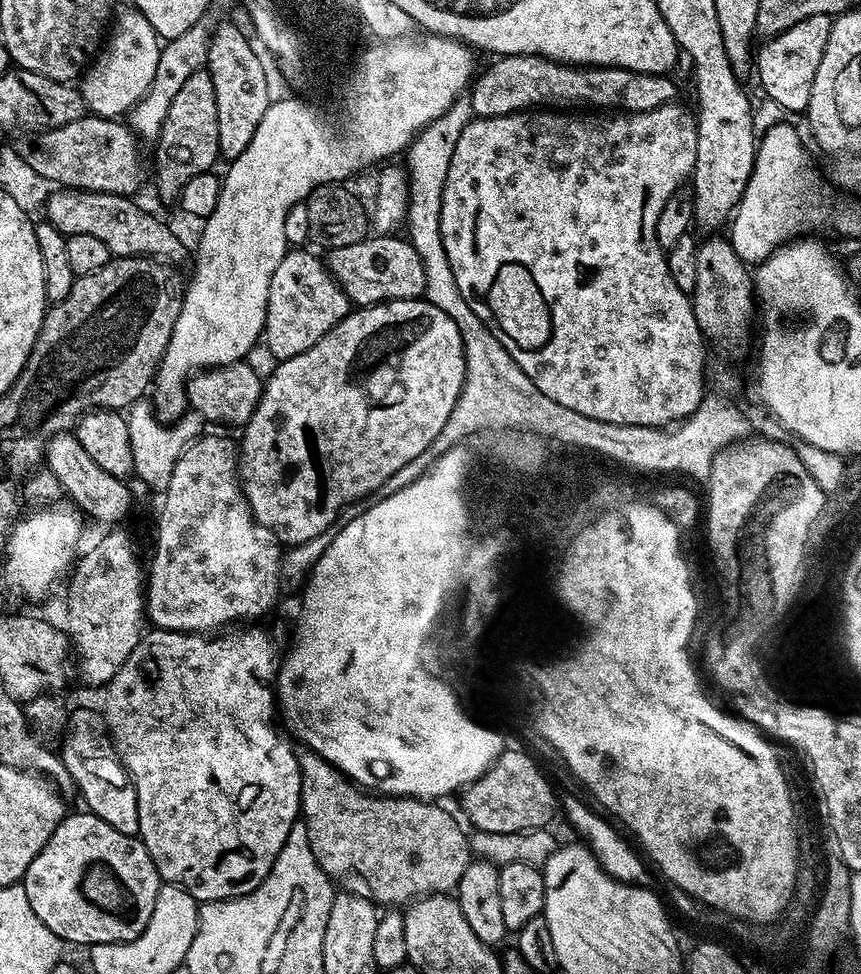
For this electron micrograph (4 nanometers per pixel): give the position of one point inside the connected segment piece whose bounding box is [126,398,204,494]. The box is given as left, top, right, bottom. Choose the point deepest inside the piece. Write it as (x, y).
(156, 446)

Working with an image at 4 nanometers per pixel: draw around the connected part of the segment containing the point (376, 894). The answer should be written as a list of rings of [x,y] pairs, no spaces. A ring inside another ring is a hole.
[[[312,750],[305,756],[303,753],[299,761],[302,820],[308,831],[310,850],[314,850],[316,864],[325,877],[357,872],[368,887],[367,895],[380,906],[407,906],[422,896],[448,894],[455,889],[470,859],[469,837],[460,829],[459,819],[456,821],[436,802],[414,800],[410,796],[382,796],[357,788],[319,751]]]

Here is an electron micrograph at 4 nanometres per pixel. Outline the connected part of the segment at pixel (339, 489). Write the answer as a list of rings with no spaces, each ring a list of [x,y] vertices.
[[[423,298],[387,300],[385,304],[370,304],[349,311],[344,320],[334,325],[317,344],[310,346],[310,350],[289,360],[279,361],[275,367],[276,369],[263,381],[263,392],[253,416],[242,428],[244,437],[238,440],[238,475],[252,519],[281,545],[284,543],[285,546],[295,546],[318,539],[336,522],[341,509],[356,501],[369,499],[392,474],[407,469],[411,460],[418,459],[423,452],[427,453],[431,449],[434,438],[442,434],[442,426],[446,426],[446,418],[450,418],[450,410],[454,410],[454,402],[458,402],[458,394],[462,390],[464,347],[458,334],[458,326],[454,326],[454,322],[449,316],[442,314],[438,306]]]

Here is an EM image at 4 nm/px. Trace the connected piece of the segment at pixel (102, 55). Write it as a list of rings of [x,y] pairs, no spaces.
[[[117,7],[110,31],[98,55],[88,65],[78,84],[85,109],[91,115],[100,117],[120,118],[127,114],[144,97],[150,82],[154,80],[154,69],[158,66],[161,47],[162,41],[154,26],[146,22],[146,18],[136,7]]]

